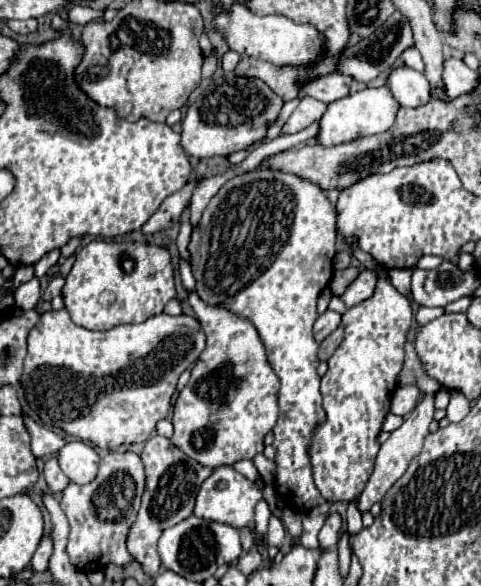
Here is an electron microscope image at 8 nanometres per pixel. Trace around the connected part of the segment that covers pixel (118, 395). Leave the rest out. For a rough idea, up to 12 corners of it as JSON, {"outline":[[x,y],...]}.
{"outline":[[185,314],[29,332],[31,410],[83,442],[147,442],[203,352]]}

